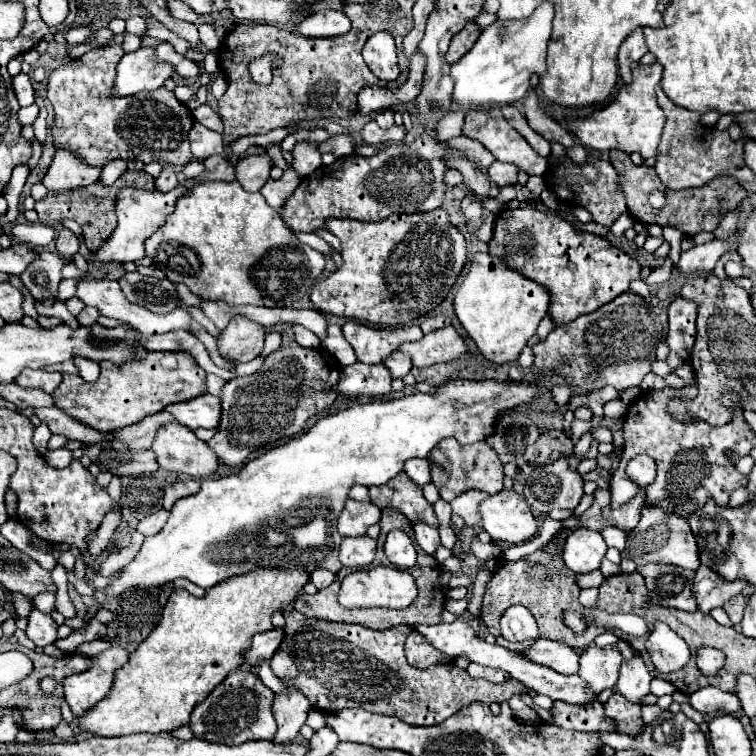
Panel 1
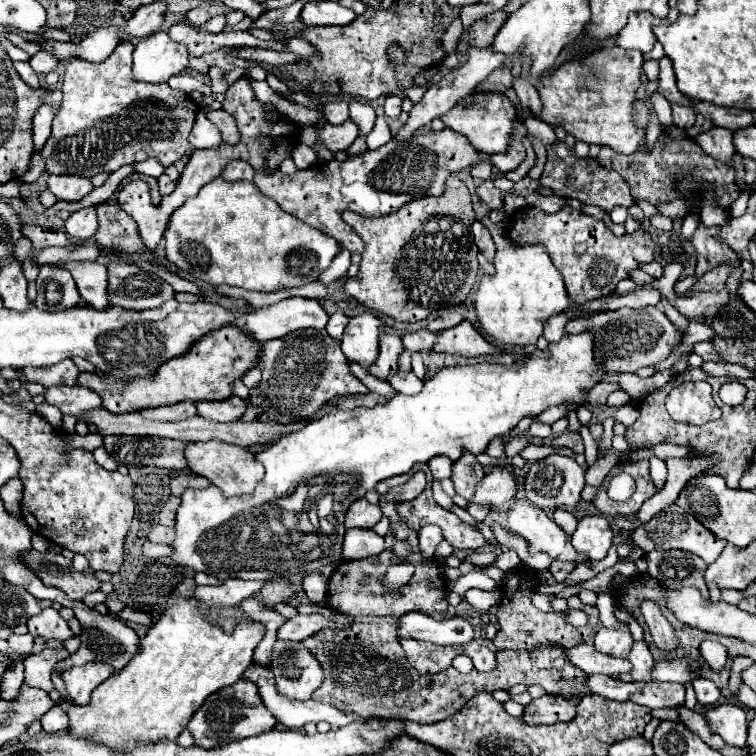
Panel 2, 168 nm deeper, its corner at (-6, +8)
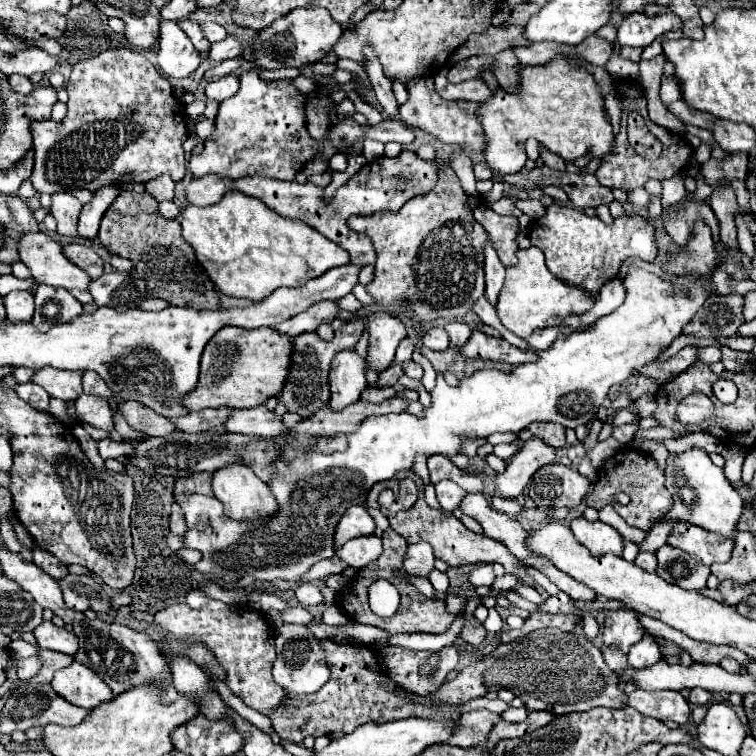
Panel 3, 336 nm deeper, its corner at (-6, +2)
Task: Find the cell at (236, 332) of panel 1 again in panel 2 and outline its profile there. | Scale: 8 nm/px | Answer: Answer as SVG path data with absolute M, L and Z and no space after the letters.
M287 298L247 314L245 320L245 330L255 342L267 342L303 328L325 328L329 314L317 300Z

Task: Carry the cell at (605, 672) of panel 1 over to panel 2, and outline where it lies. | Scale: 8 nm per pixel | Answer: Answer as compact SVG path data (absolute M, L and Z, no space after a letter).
M617 624L615 628L601 626L595 634L595 648L603 654L627 658L631 646L633 646L633 638L627 624Z

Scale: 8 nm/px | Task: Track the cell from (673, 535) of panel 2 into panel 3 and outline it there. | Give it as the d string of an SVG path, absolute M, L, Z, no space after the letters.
M675 522L667 544L691 554L699 564L705 566L711 566L715 562L727 562L733 550L733 540L711 534L689 522Z

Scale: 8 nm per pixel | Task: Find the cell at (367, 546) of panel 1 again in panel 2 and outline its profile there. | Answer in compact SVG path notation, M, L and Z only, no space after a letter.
M347 530L343 540L343 558L359 560L383 552L383 538L373 530Z

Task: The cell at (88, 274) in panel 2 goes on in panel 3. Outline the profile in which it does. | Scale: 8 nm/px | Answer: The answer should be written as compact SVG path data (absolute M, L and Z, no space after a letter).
M35 232L35 234L25 234L19 242L19 254L21 254L21 262L31 270L33 278L41 284L51 284L51 286L61 286L65 290L69 290L81 304L91 304L91 292L87 290L87 286L91 284L91 278L73 262L69 262L61 250L61 244L51 240L47 234L43 232Z

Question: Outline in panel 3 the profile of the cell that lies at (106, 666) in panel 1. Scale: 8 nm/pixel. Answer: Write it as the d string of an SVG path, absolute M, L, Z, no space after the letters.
M73 662L71 666L57 670L51 680L51 688L67 702L85 710L91 710L97 704L113 698L111 688L93 670L79 662Z

